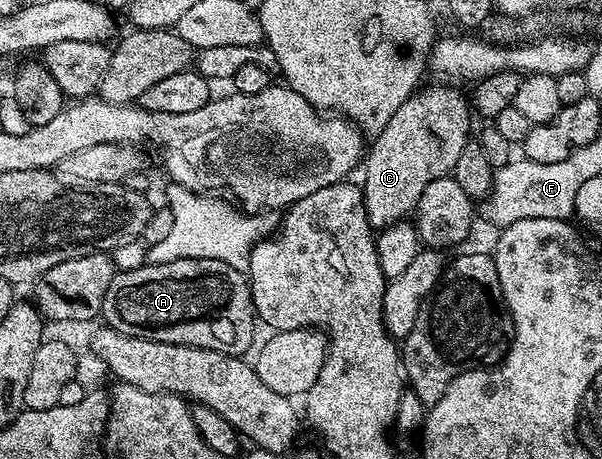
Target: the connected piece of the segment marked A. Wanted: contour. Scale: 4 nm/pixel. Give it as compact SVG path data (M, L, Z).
M178 258L168 262L148 262L146 266L132 270L120 270L113 275L108 291L104 294L101 318L117 332L125 332L125 336L137 336L165 344L185 344L222 354L243 356L251 345L256 345L257 315L251 299L251 283L244 271L221 260Z

